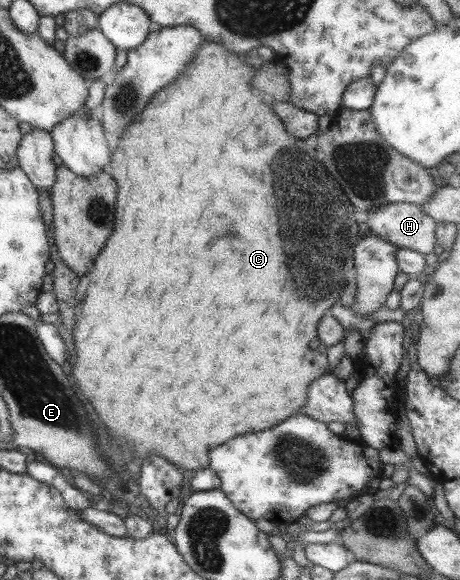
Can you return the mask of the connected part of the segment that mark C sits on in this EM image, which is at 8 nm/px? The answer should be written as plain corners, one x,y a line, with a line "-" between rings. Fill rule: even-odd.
201,41
195,54
190,58
190,62
187,61
184,64
183,70
169,84
165,84
161,90
157,90
151,96
147,101
147,106
136,114
130,123
127,123
124,131
118,136
115,151
110,156
111,178
116,182
114,227
105,246
96,256
92,269
85,274
85,276
88,275
89,283
79,301
79,314
76,314
75,324
71,330
75,356
77,356
75,358
77,362
73,366
73,378
77,382
77,388
91,402
99,420
119,440
123,450
131,446
131,450
137,452
133,456
139,456
139,458
143,458
149,450
169,452
161,456
165,460
171,460
175,466
181,466
181,470
193,473
209,468
207,466
209,459
205,452
209,446
227,442
245,432
265,430
267,427
279,424
287,417
296,415
306,403
307,389
311,382
328,373
326,346
319,342
316,326
320,318
328,312
331,304
338,301
339,293
347,284
345,272
351,270
354,264
353,247
359,240
357,226
355,226
358,215
339,185
324,168
322,154
315,148
314,140
293,138
285,130
272,106
251,92
251,76
256,73
256,69
244,63
239,58
239,54
241,53
235,54
223,46
217,46
214,42
-
179,190
191,198
193,196
197,198
197,204
191,204
189,208
191,222
179,216
175,222
169,222
167,218
167,202
169,198
173,200
175,194
179,196
-
227,198
231,198
229,202
233,202
235,210
237,208
241,210
241,216
235,220
235,224
229,224
229,228
221,220
221,216
215,214
217,200
227,202
-
319,222
323,224
327,222
329,230
319,230
-
189,384
197,388
193,390
175,388
175,386
189,386

